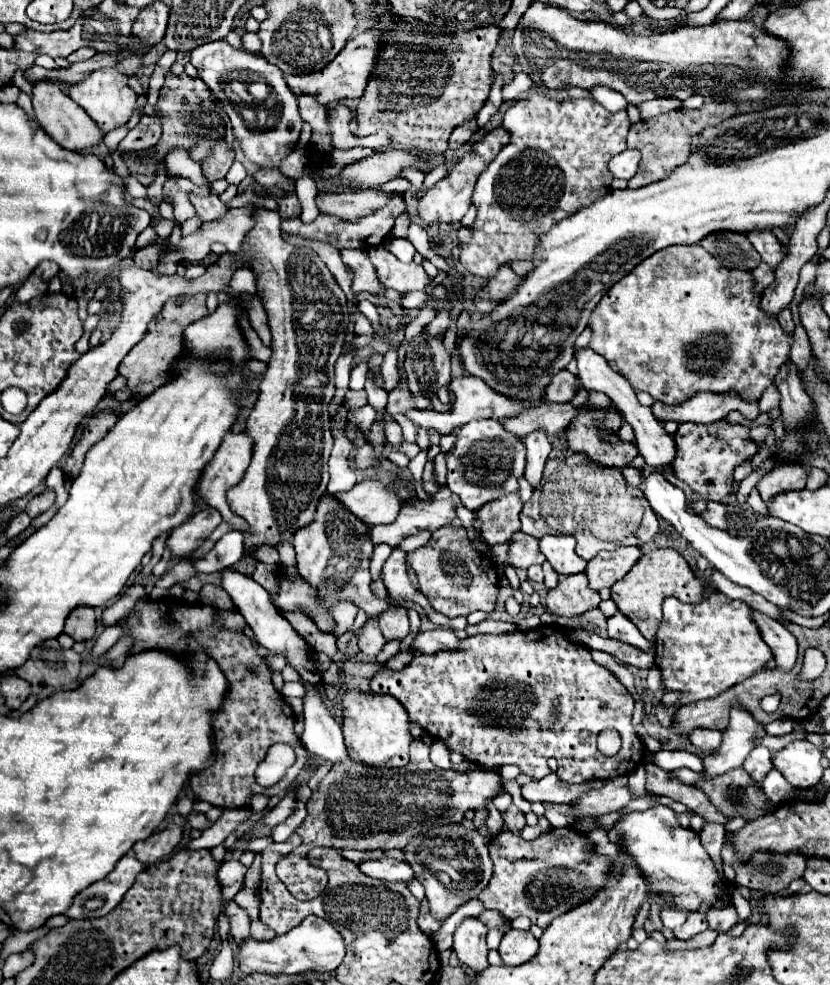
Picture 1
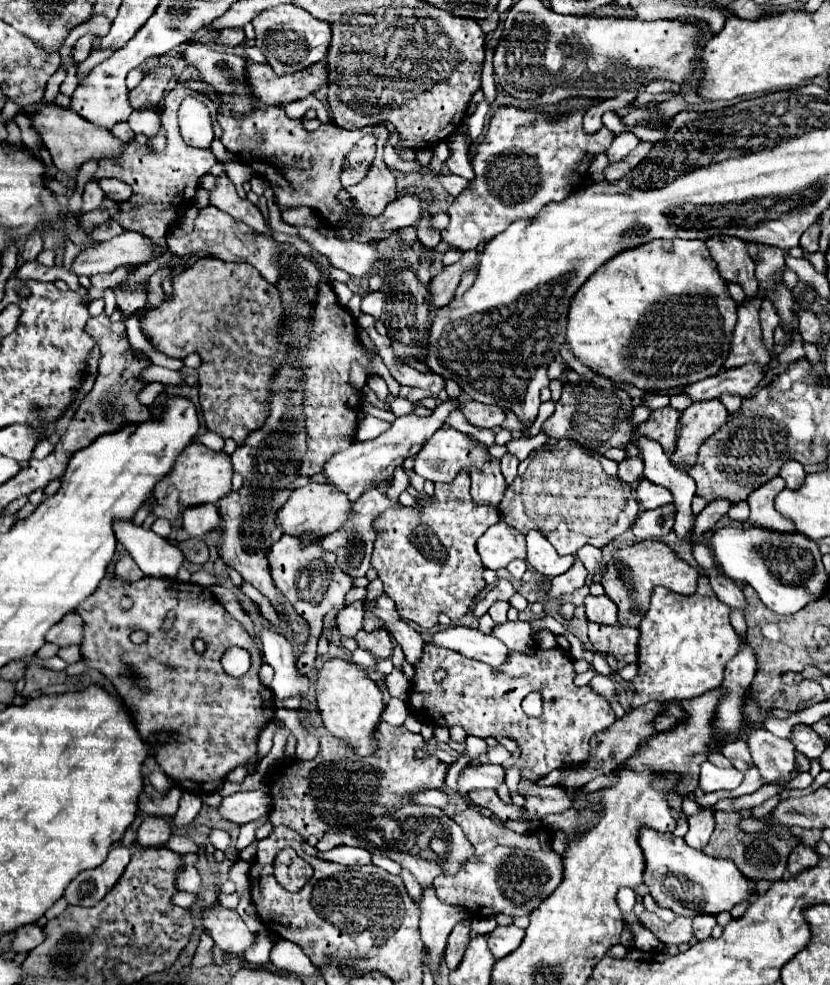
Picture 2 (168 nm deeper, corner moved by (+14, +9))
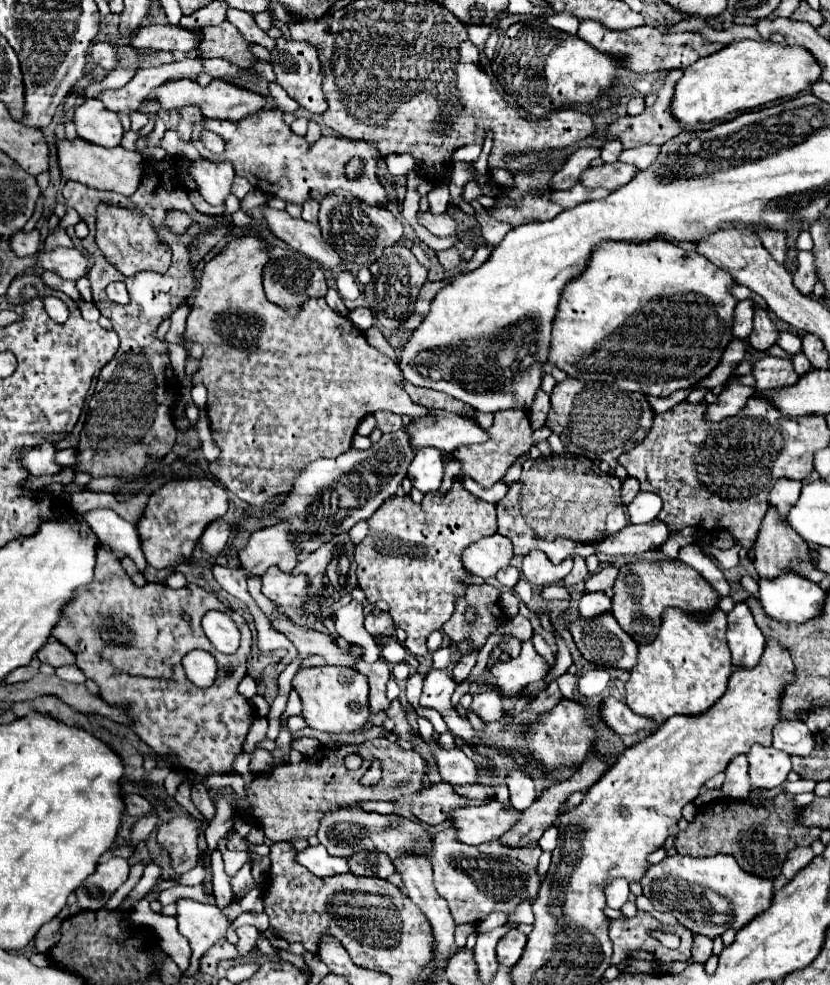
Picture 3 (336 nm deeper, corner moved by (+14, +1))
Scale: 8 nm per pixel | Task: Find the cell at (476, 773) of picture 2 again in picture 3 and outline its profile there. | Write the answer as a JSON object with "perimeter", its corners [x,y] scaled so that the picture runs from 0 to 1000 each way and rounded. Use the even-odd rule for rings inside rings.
{"perimeter":[[[504,728],[502,732],[506,746],[525,766],[525,775],[528,775],[528,783],[533,787],[533,793],[537,793],[542,797],[569,797],[569,795],[581,793],[578,781],[573,781],[571,773],[564,771],[559,762],[554,762],[554,760],[545,760],[545,762],[530,760],[525,755],[524,742],[520,747],[516,747],[516,738],[520,738],[520,736],[517,736],[519,734],[510,728]]]}

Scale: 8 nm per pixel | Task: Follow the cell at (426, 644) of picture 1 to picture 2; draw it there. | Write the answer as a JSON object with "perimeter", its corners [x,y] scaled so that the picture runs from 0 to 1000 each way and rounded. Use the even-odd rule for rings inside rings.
{"perimeter":[[[540,637],[535,641],[528,641],[523,645],[523,655],[552,661],[566,669],[576,669],[586,675],[593,675],[593,679],[607,675],[610,667],[614,665],[612,657],[602,649],[583,645],[576,639],[566,637]]]}

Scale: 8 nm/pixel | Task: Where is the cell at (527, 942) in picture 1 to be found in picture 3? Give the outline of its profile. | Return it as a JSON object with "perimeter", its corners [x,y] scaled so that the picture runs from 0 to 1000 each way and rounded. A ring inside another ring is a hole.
{"perimeter":[[[614,943],[602,955],[600,955],[600,961],[598,961],[598,972],[600,972],[600,978],[605,982],[619,982],[622,976],[627,974],[629,965],[631,965],[631,959],[634,959],[634,949],[629,949],[624,943]]]}

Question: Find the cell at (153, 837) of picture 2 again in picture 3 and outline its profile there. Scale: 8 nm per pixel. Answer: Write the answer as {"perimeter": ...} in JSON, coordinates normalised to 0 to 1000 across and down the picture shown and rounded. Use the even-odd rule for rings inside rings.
{"perimeter":[[[229,827],[210,829],[207,834],[195,836],[190,840],[188,846],[190,858],[205,864],[207,880],[217,886],[229,884],[239,874],[239,864],[236,864],[239,842],[241,838]]]}

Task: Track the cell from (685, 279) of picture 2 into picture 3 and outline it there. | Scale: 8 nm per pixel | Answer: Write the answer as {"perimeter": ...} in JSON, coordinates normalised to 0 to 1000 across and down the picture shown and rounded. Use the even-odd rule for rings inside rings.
{"perimeter":[[[786,245],[783,249],[735,247],[735,249],[728,249],[725,253],[716,253],[716,261],[711,261],[711,273],[706,273],[706,277],[701,277],[701,281],[696,281],[696,285],[687,285],[687,289],[682,291],[682,297],[677,297],[677,306],[672,310],[672,322],[667,324],[665,358],[663,358],[660,366],[672,371],[689,385],[742,389],[752,397],[771,397],[771,399],[788,401],[788,403],[805,403],[812,397],[834,395],[841,387],[846,387],[848,383],[853,383],[858,379],[858,375],[865,371],[872,354],[884,344],[880,336],[882,336],[882,316],[884,316],[887,304],[877,295],[877,291],[882,287],[884,287],[884,283],[880,281],[880,277],[865,273],[848,259],[841,259],[841,257],[829,259],[822,251],[817,251],[807,245]]]}

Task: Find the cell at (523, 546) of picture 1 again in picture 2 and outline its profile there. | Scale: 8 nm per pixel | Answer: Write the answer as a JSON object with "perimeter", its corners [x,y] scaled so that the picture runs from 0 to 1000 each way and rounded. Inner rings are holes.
{"perimeter":[[[600,529],[576,547],[573,559],[581,565],[583,576],[602,578],[610,576],[617,568],[634,565],[634,549],[631,543],[624,541],[619,535]]]}

